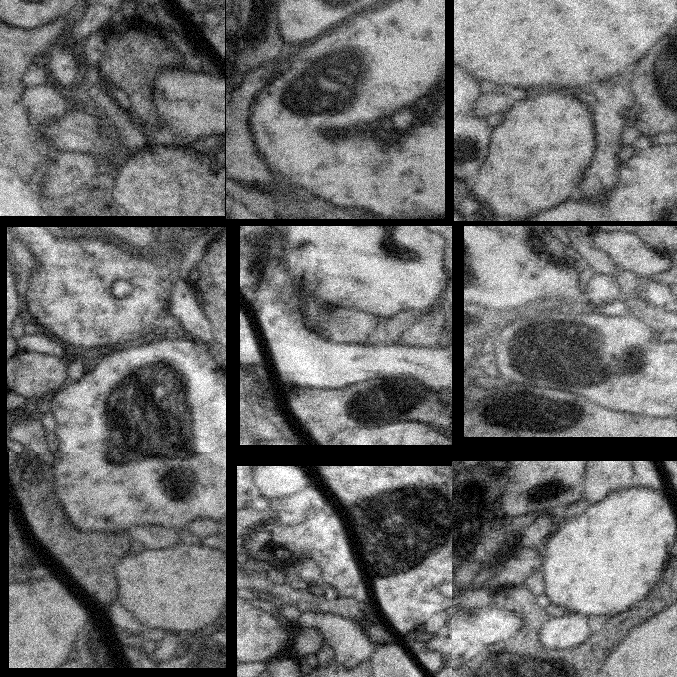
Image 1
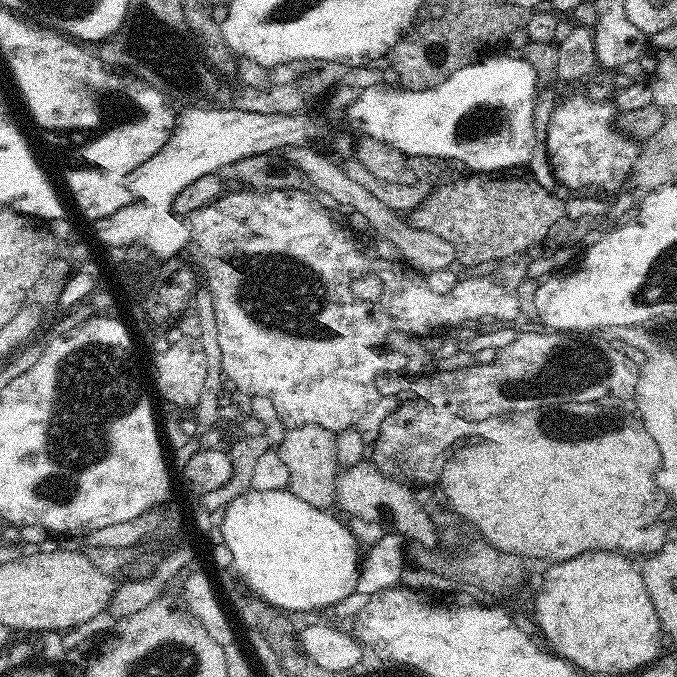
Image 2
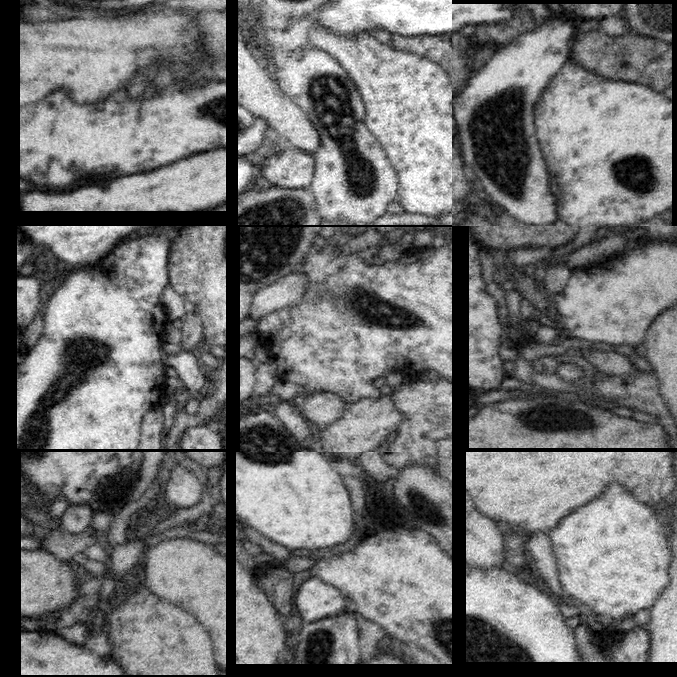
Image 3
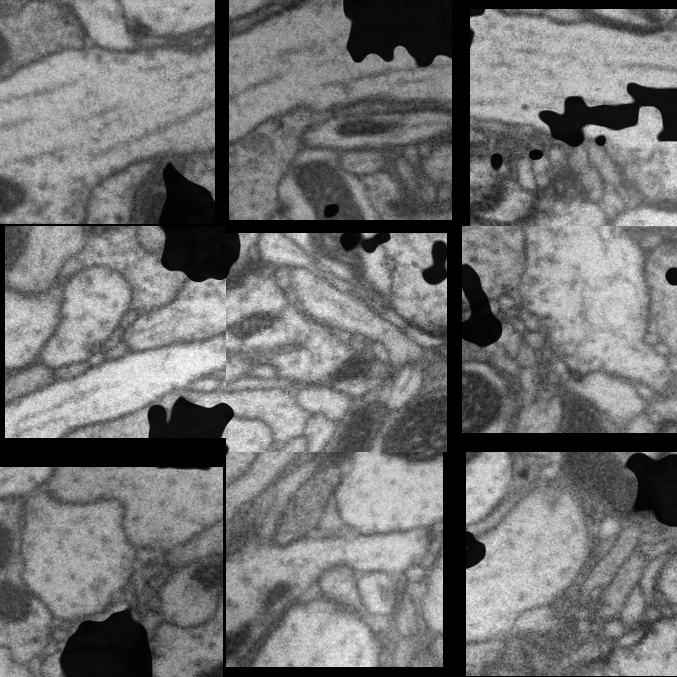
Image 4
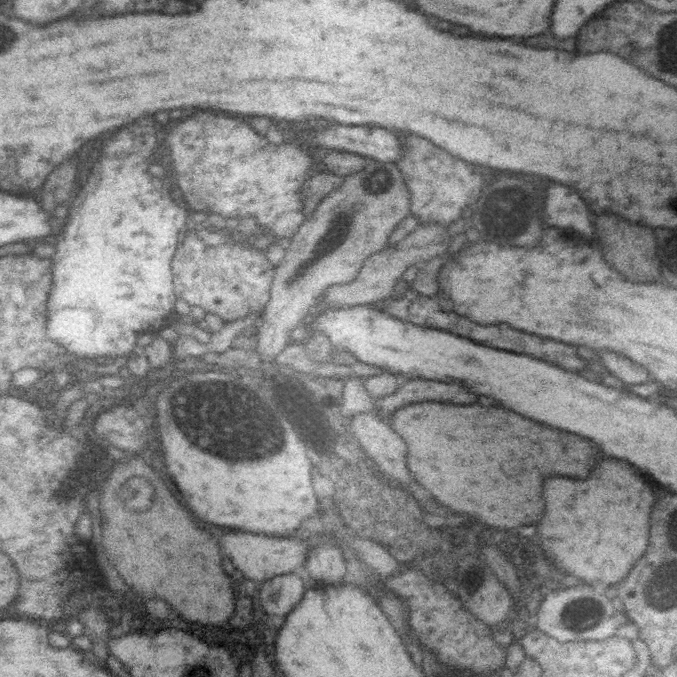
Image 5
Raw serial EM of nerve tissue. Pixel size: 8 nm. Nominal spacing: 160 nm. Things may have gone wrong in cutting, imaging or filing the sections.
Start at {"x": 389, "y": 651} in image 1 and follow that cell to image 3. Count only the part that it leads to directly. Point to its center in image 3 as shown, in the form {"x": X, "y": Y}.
{"x": 363, "y": 427}

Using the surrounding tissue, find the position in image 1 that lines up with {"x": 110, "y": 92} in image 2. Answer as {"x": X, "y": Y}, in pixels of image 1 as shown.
{"x": 293, "y": 89}

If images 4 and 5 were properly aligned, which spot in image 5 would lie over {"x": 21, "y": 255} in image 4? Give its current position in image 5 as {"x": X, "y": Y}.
{"x": 659, "y": 269}

